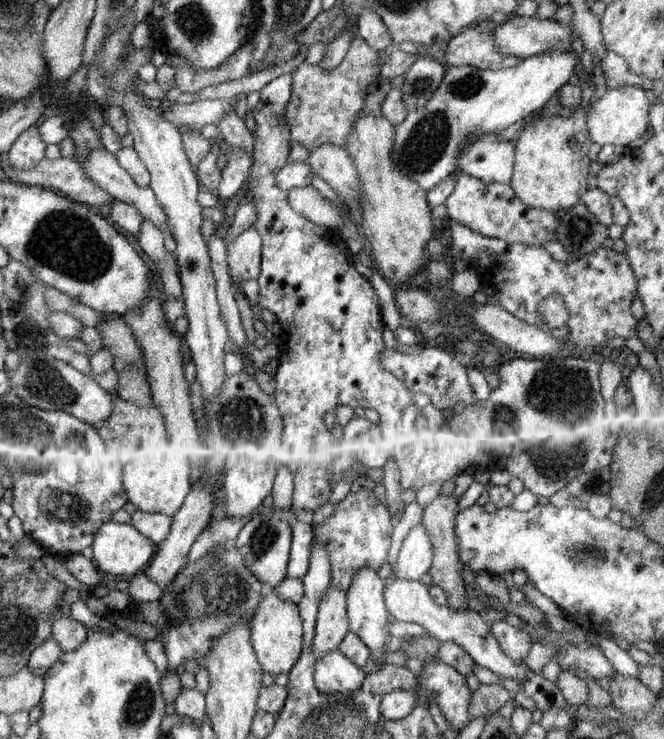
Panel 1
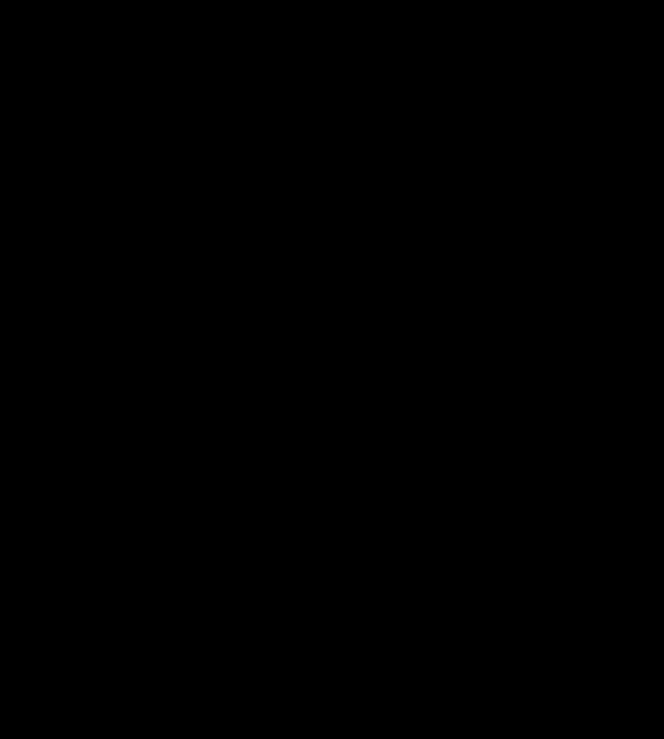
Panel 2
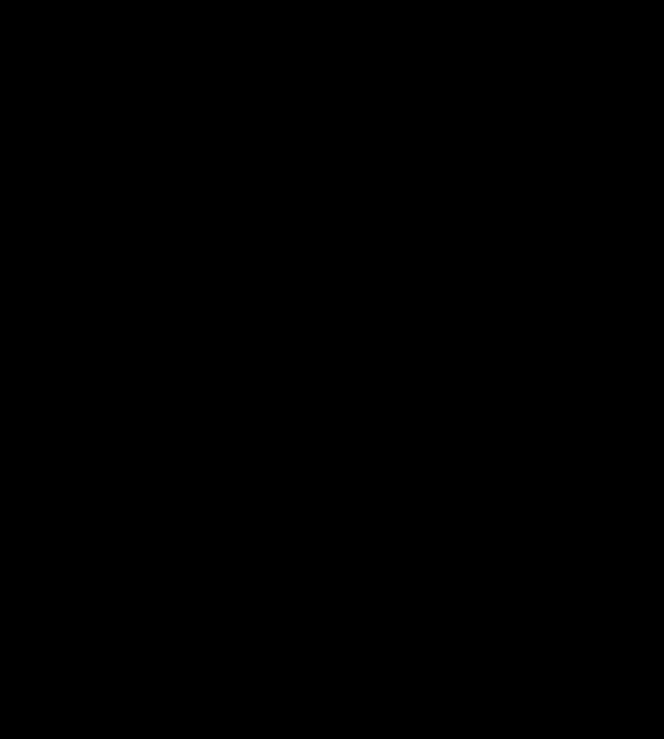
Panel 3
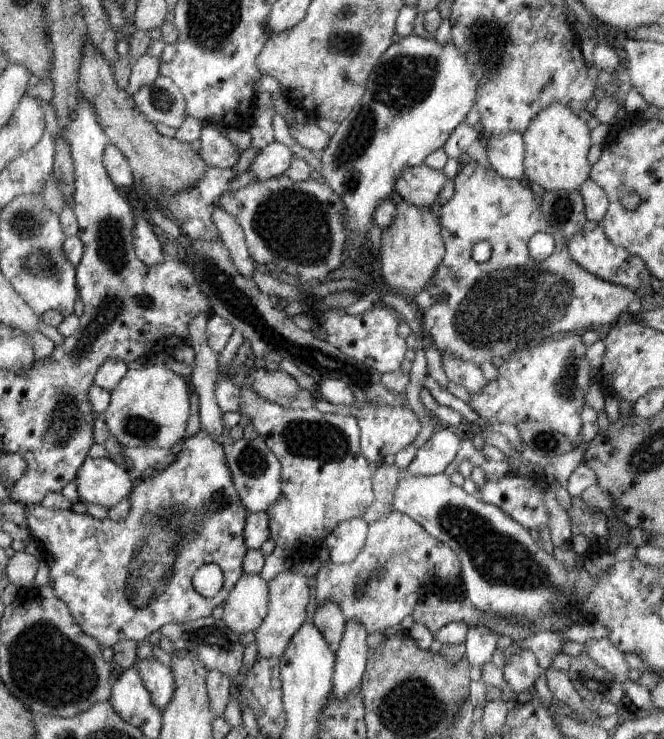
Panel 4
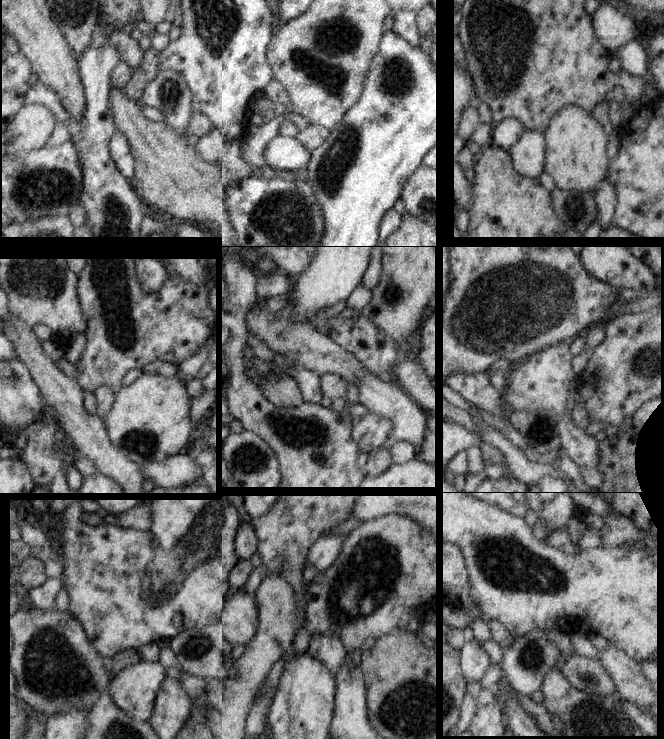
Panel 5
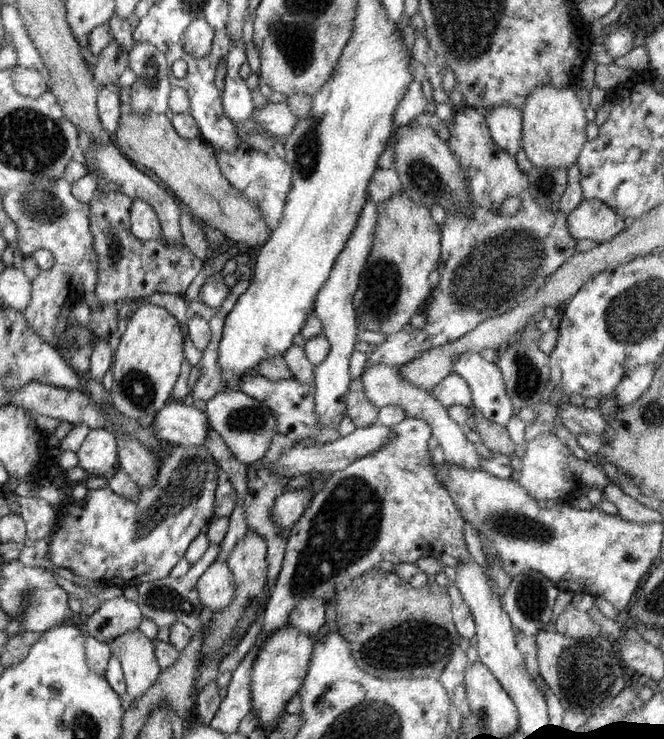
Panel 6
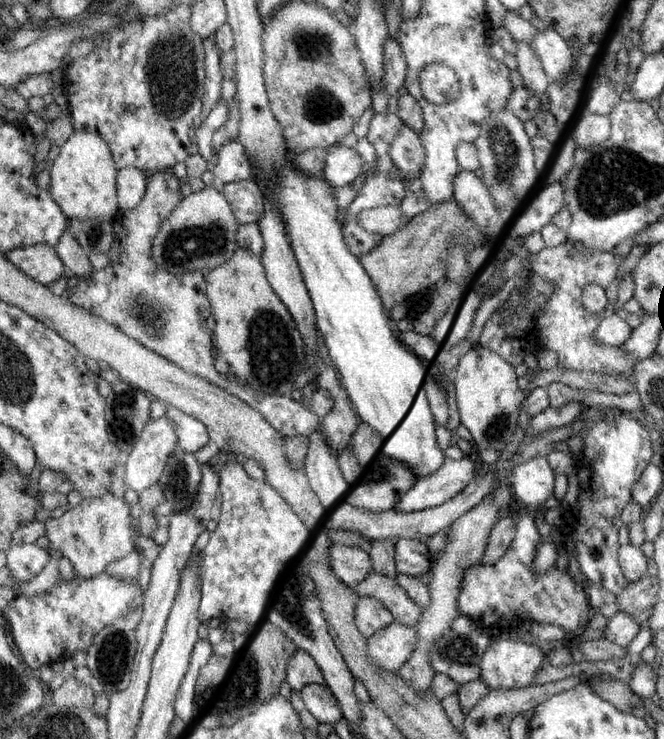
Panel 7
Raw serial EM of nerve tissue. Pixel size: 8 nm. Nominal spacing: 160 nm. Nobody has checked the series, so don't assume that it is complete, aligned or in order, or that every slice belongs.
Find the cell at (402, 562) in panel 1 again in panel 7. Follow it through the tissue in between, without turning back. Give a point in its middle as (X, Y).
(191, 434)

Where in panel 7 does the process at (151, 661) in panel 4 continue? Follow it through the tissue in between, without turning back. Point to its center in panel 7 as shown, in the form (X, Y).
(486, 725)

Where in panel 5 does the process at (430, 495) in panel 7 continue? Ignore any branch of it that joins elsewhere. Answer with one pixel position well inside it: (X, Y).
(178, 472)

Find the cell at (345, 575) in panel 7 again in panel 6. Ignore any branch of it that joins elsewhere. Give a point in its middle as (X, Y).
(288, 509)

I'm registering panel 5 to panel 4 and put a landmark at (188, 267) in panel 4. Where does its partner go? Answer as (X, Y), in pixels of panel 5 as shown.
(182, 279)

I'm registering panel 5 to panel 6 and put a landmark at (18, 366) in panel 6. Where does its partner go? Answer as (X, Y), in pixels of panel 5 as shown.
(22, 418)

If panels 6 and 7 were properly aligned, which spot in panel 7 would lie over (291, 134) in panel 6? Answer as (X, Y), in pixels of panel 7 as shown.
(342, 181)

